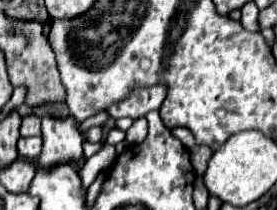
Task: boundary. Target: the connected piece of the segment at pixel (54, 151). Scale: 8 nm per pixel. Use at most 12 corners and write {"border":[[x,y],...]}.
{"border":[[43,116],[41,168],[83,164],[75,118]]}

